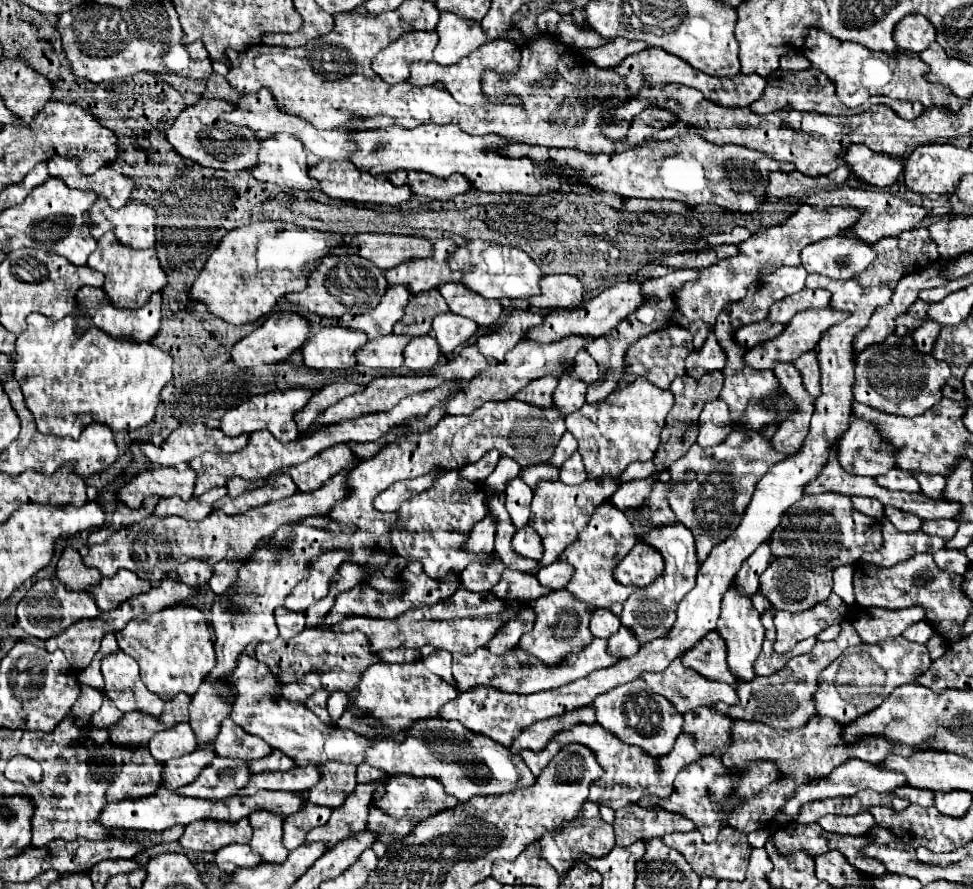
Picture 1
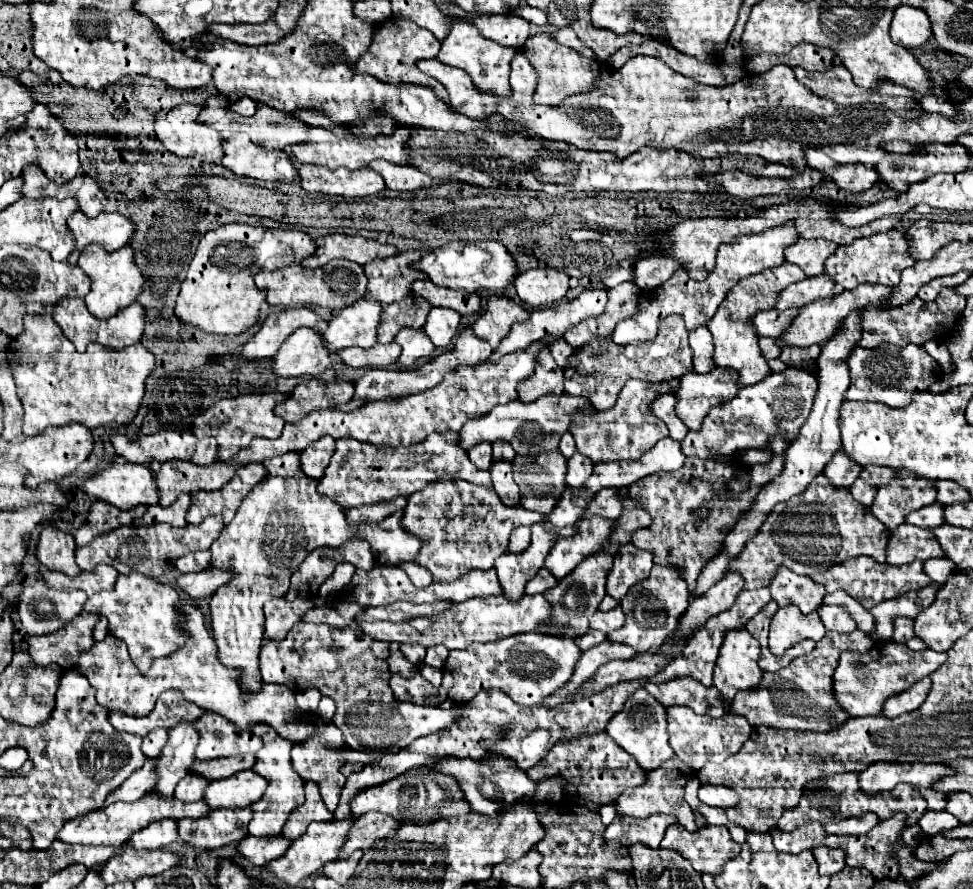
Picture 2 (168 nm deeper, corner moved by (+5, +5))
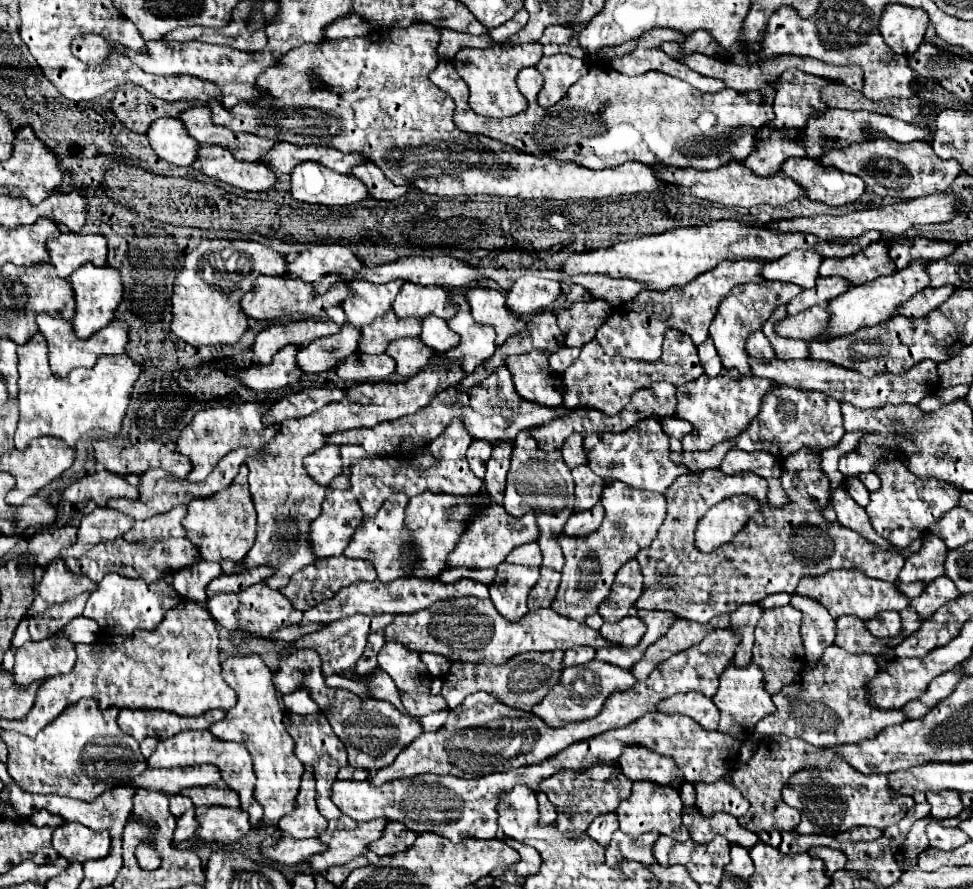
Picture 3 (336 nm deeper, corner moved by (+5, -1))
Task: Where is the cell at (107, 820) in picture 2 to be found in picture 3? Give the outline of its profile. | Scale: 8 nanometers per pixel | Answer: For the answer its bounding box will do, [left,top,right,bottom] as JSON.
[52,822,110,862]

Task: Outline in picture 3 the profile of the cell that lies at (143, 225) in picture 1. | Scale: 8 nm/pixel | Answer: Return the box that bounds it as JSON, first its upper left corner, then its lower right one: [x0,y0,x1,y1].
[46,232,108,278]

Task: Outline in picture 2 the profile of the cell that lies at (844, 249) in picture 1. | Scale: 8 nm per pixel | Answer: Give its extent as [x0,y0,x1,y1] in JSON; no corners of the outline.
[784,238,836,278]

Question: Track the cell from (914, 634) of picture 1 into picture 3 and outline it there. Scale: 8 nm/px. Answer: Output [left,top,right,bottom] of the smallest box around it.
[866,612,902,638]

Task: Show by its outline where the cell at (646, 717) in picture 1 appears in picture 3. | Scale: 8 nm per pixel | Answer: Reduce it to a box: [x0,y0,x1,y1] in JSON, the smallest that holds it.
[618,744,685,790]

